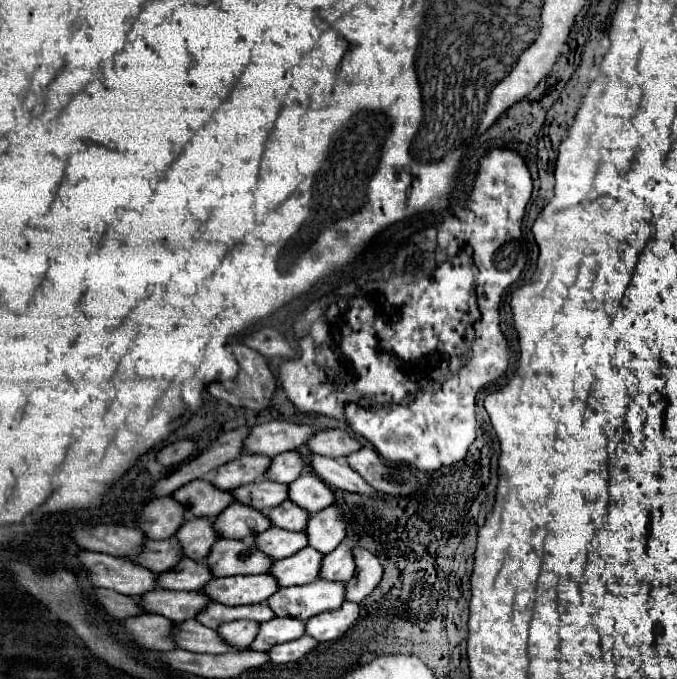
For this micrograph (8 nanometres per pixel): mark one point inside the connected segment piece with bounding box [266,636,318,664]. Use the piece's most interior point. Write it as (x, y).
(289, 651)

